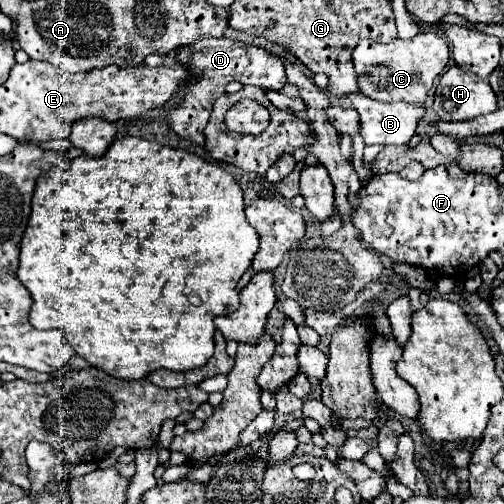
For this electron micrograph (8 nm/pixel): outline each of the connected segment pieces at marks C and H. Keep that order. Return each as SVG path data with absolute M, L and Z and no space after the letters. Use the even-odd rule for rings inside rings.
M418 32L412 40L392 40L388 44L362 40L354 48L354 66L362 94L382 102L426 102L434 80L448 66L448 46L436 32Z
M450 68L434 96L434 106L440 120L472 120L480 114L496 112L498 100L488 82L462 68Z

